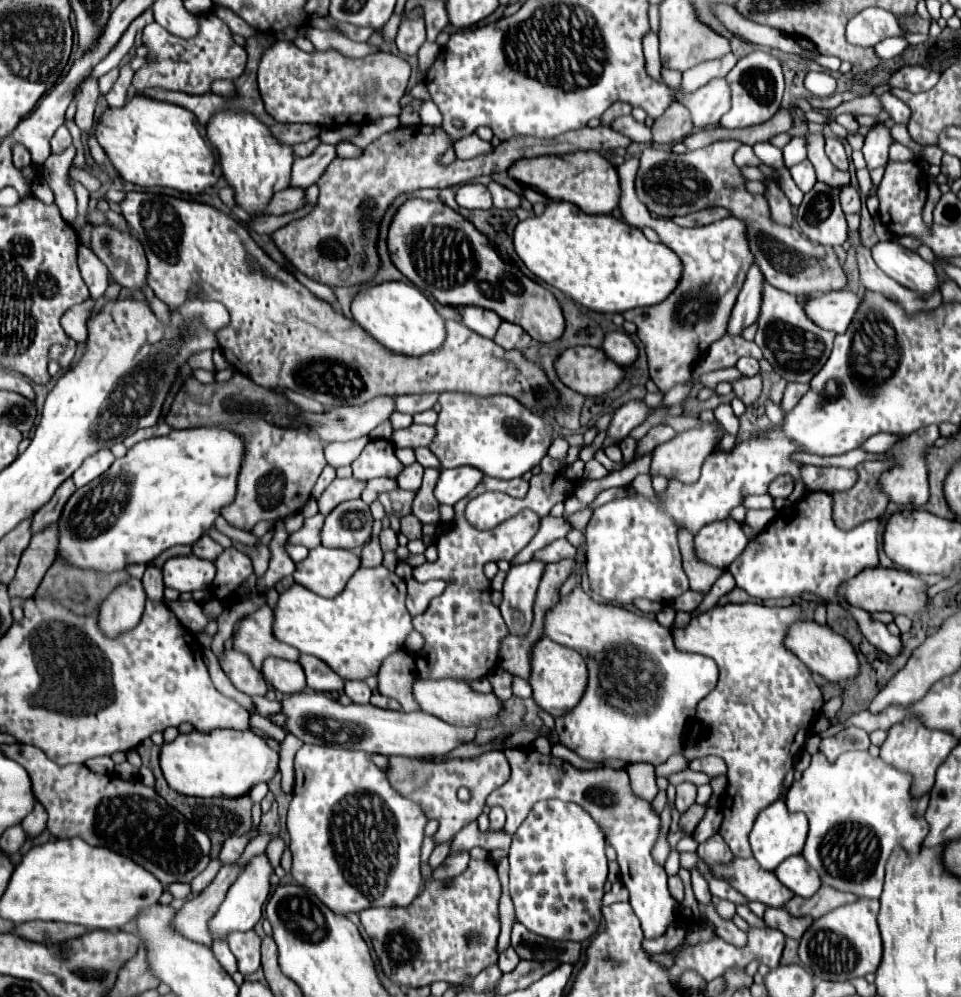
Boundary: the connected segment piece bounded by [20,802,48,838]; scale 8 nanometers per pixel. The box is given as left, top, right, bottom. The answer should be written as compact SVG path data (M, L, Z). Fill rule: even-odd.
M38 802L38 804L34 806L34 812L32 812L20 826L24 828L26 836L36 838L36 836L40 836L40 834L46 830L46 820L48 820L48 814L46 814L44 806Z

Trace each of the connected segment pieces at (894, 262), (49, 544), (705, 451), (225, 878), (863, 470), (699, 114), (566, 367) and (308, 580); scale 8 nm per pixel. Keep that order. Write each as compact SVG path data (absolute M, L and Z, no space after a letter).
M894 240L874 244L872 258L884 274L910 290L926 294L934 292L940 286L934 266Z
M56 522L48 524L44 530L32 536L30 546L22 552L16 576L8 586L10 600L26 600L34 596L46 570L56 558L58 538L60 538L60 532L58 532Z
M716 420L706 422L700 430L688 430L652 450L650 476L696 482L702 462L710 456L718 438Z
M224 866L216 878L212 880L212 884L202 890L198 896L194 896L192 900L188 900L174 916L172 920L172 926L174 930L192 940L192 942L198 942L198 944L204 944L204 946L210 946L212 944L212 934L208 930L208 922L212 920L212 916L216 914L218 906L222 904L230 884L234 882L234 878L238 878L240 870L244 868L236 868L236 866Z
M862 462L854 468L858 480L850 490L830 492L834 496L832 514L838 528L852 530L866 520L884 516L888 496L880 490L880 476L890 466L886 462Z
M714 78L694 94L682 96L682 104L690 110L694 128L718 126L720 118L730 110L730 86L726 78Z
M592 346L562 350L554 360L554 368L560 382L582 396L602 396L624 378L622 368Z
M312 548L302 562L296 562L294 580L316 594L336 598L352 574L360 568L360 558L350 550Z

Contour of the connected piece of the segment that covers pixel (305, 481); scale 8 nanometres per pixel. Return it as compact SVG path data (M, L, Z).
M240 422L234 426L246 438L246 458L238 476L236 500L222 510L222 516L240 530L252 530L262 520L284 520L302 510L326 466L324 446L300 430L270 426L268 422Z

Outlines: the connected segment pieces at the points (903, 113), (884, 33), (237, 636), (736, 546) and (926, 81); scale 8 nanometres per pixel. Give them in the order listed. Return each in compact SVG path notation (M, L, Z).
M884 92L880 98L882 98L882 104L884 104L884 110L890 112L894 122L908 122L910 120L910 108L902 100L894 98L890 92Z
M866 8L856 14L846 28L846 40L854 46L876 46L884 38L898 36L910 44L926 42L927 35L904 32L894 14L882 8Z
M260 606L256 612L240 620L240 626L232 638L234 650L246 654L256 670L260 670L262 662L270 656L278 656L284 660L298 660L298 654L300 654L292 646L286 646L274 640L272 620L274 620L272 608Z
M732 518L710 522L694 536L694 550L700 562L726 570L746 548L748 538Z
M904 66L896 70L886 84L892 88L894 86L906 88L910 92L924 92L934 88L938 84L938 78L940 78L940 72L936 70L928 70L924 66Z

